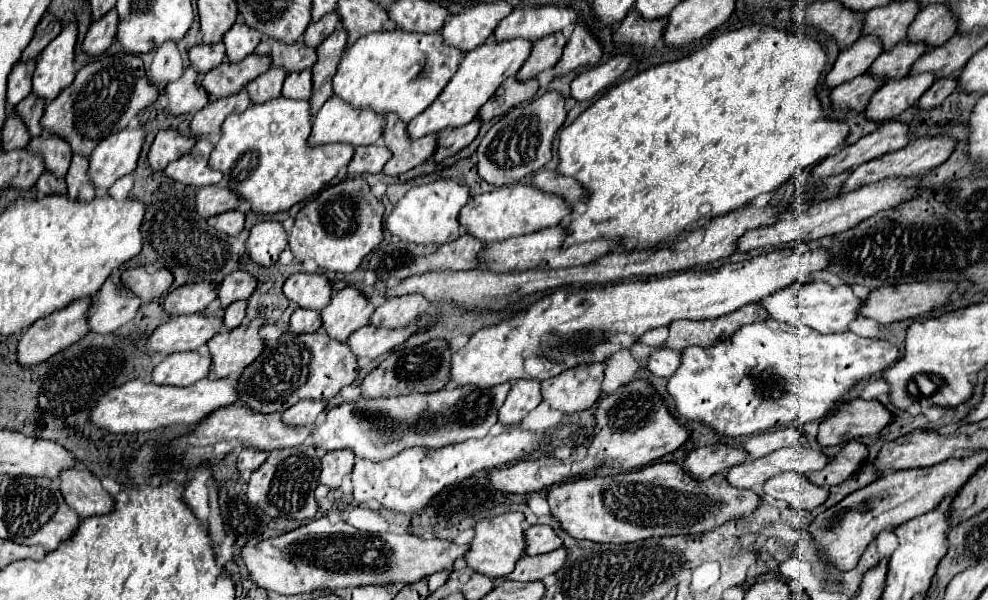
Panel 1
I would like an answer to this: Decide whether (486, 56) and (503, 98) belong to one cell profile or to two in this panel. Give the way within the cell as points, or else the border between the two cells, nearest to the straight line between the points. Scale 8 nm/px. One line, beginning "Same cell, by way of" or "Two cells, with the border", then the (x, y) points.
Two cells, with the border (478, 117), (480, 109), (492, 99), (497, 88), (500, 88), (501, 84), (505, 83), (505, 80), (508, 80), (510, 77), (516, 77)

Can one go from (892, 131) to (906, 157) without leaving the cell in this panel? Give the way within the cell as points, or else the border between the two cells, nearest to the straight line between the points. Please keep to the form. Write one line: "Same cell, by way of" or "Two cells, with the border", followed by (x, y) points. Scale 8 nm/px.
Two cells, with the border (852, 172), (861, 164), (873, 161), (883, 154), (900, 150), (908, 144)

